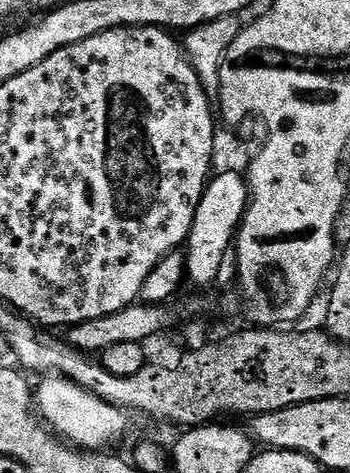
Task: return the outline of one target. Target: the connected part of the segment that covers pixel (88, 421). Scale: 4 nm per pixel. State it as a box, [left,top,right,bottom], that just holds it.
[34,376,129,450]

